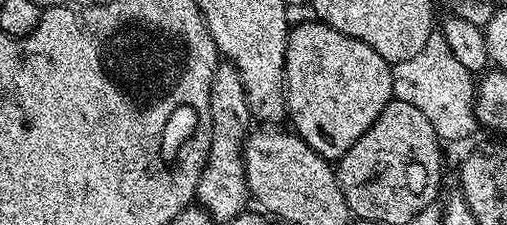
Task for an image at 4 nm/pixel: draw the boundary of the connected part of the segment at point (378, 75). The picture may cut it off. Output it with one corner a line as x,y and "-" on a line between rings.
312,21
292,28
285,53
285,109
292,130
324,159
342,159
393,98
393,68
371,45

